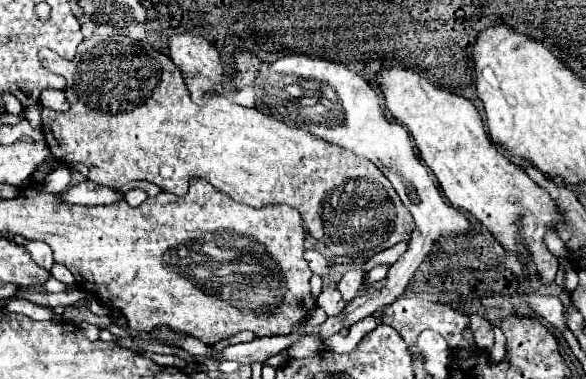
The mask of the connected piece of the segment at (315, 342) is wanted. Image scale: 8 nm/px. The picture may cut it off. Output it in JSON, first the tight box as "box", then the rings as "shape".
{"box":[288,334,324,358],"shape":[[[304,334],[300,340],[294,342],[294,346],[290,346],[288,354],[290,358],[304,358],[304,356],[312,356],[324,350],[324,342],[320,342],[320,338],[312,338],[312,334]]]}

